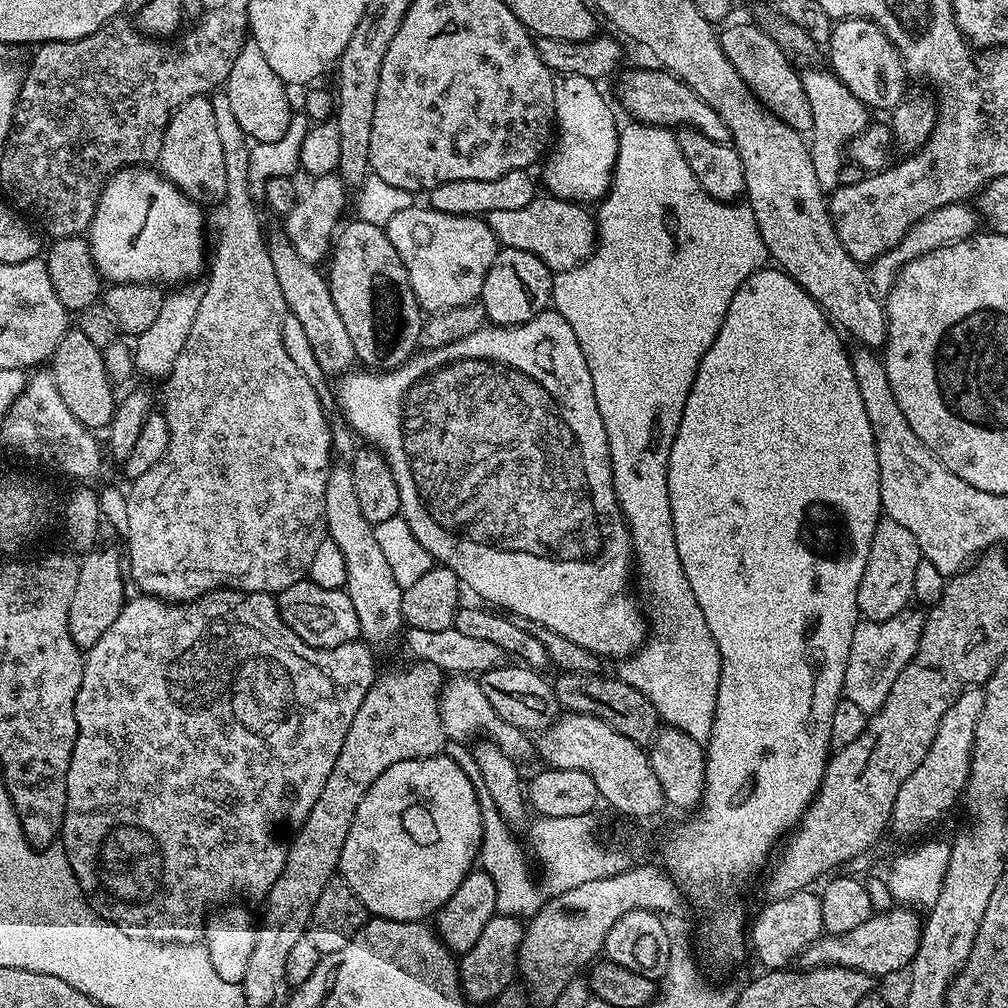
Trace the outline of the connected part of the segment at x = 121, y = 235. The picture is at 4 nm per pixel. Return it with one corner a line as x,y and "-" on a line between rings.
137,166
134,168
123,168
121,172
115,172
113,176
109,176
108,183
100,191
92,225
89,226
86,233
89,250
92,252
93,262
96,264
97,271
105,281
113,284
142,284
148,286
153,282
159,282
161,285
172,283
172,285
175,285
177,282
191,281
188,280
191,276
198,275
200,271
201,275
206,268
206,256
204,260
204,212
205,209
201,205
194,203
190,197
178,191
170,181
164,179
159,171
153,170
151,167

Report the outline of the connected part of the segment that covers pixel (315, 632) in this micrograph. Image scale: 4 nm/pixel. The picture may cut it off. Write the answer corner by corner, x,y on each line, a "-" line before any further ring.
310,579
294,582
286,591
276,596
276,605
280,611
282,622
315,648
333,648
342,646
346,642
360,636
358,614
354,614
354,602
349,598
347,591
335,588
326,590
326,586
318,586

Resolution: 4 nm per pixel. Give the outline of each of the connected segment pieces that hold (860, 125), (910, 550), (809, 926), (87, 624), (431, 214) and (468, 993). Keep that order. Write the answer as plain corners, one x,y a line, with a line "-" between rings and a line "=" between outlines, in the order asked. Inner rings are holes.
808,68
800,72
802,90
810,102
810,114
814,114
810,133
810,162
814,162
814,174
818,177
818,186
825,194
831,194
838,187
838,170
846,163
846,149
852,139
870,123
870,110
854,94
850,94
835,72
824,68
=
887,518
876,523
870,554
866,558
866,570
858,586
858,610
863,619
886,622
909,607
913,599
914,573
921,558
920,547
918,542
914,542
914,534
910,534
910,530
=
805,890
774,900
763,905
765,908
756,916
756,921
750,924
750,952
757,956
768,970
784,970
791,962
799,961
802,953
810,945
825,935
822,926
822,906
819,895
815,891
=
93,547
87,553
85,560
79,561
78,582
74,586
74,598
70,598
70,638
82,650
87,650
110,630
110,625
118,619
122,610
126,593
124,593
124,580
126,584
126,564
122,559
122,552
116,548
=
413,206
401,210
387,224
386,231
394,250
398,250
398,258
406,266
406,274
410,278
410,286
425,313
445,312
458,306
475,304
479,301
482,282
486,282
486,274
494,262
498,251
498,241
490,230
487,219
479,216
455,216
442,214
430,206
=
494,915
486,922
486,930
482,930
478,942
470,951
459,957
460,988
464,991
465,1001
472,1004
491,1005
506,990
506,986
514,983
518,976
518,953
524,941
525,925
517,917

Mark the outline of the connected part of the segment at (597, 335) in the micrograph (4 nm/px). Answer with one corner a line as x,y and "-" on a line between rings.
628,122
620,128
620,141
618,142
618,158
616,159
616,169
612,171
612,184
608,187
607,196
599,201
598,207
595,209
594,219
596,221
596,234
598,243
591,256
584,261
578,268
571,268
565,272
558,272
552,278
552,302
551,307
558,313
562,314
562,318
566,318
566,322
570,322
570,330
574,330
574,338
578,338
578,346
582,346
582,354
586,358
586,366
590,366
590,378
594,381
594,402
598,402
598,414
602,414
602,426
606,426
606,438
608,439
608,449
610,450
610,458
612,459
612,481
614,482
614,490
616,491
616,503
620,505
624,521
628,524
628,529
632,531
632,551
634,553
634,572
640,576
640,588
648,595
648,608
646,604
646,616
650,621
650,635
647,637
646,643
639,652
625,656
619,661
620,672
618,678
622,682
626,682
630,686
634,686
634,690
642,690
642,694
646,694
646,698
650,698
650,702
654,702
654,710
658,710
661,721
667,727
677,728
686,734
690,734
690,738
701,742
707,741
708,735
712,733
714,726
714,714
716,713
716,703
718,702
718,684
720,682
720,655
718,654
718,646
714,642
714,638
710,634
710,626
706,626
706,618
702,614
702,606
698,606
698,598
694,598
694,590
690,586
690,578
686,578
686,570
682,570
682,558
678,558
678,542
674,542
674,522
670,514
670,494
668,493
668,463
670,462
670,446
674,446
674,438
678,426
682,422
682,410
686,406
686,398
692,389
694,378
698,374
698,366
702,362
702,358
706,354
706,350
710,350
710,346
714,342
714,338
718,334
718,330
722,326
722,322
726,318
726,310
730,310
730,298
734,298
734,294
738,290
738,286
742,286
742,282
746,282
746,278
750,278
750,274
755,272
769,259
766,246
762,242
762,234
758,230
758,222
752,213
752,207
747,202
729,202
727,200
715,200
706,195
700,189
698,178
694,178
694,174
690,174
690,166
686,166
682,158
682,150
676,141
676,133
671,128
659,128
653,124
641,124
639,122

